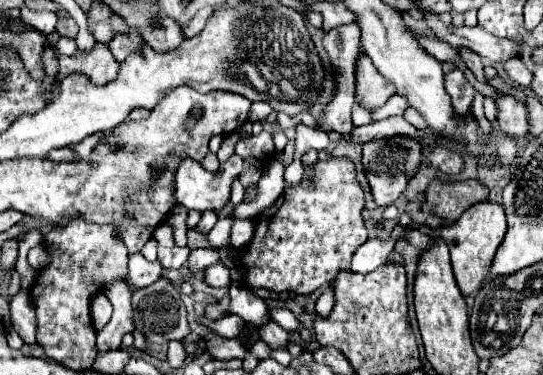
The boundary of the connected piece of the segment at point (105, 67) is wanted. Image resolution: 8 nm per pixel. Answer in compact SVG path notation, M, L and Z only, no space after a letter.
M97 43L91 53L77 51L75 57L59 57L59 77L63 77L65 73L73 73L77 69L81 69L81 73L85 73L95 85L105 85L113 81L113 77L117 77L119 63L113 59L107 45Z

